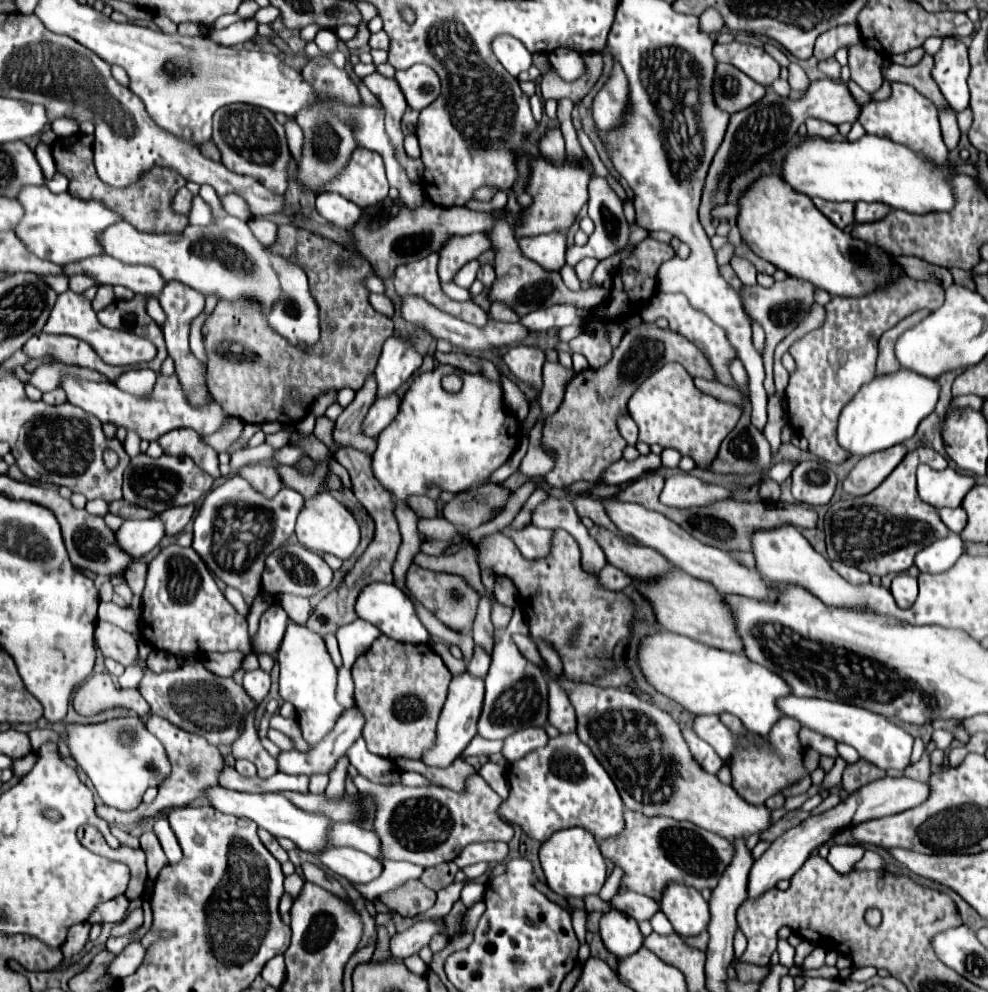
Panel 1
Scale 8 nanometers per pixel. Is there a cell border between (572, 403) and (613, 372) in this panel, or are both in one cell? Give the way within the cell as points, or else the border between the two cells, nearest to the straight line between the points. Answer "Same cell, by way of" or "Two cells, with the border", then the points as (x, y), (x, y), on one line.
Same cell, by way of (589, 391)

